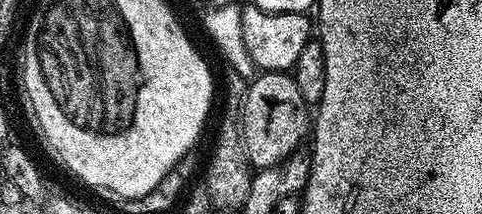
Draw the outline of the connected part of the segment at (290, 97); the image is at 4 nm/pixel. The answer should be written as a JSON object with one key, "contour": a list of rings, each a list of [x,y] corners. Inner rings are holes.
{"contour":[[[262,72],[245,87],[242,100],[242,139],[255,171],[277,167],[312,126],[308,103],[300,96],[293,77],[286,72]]]}

